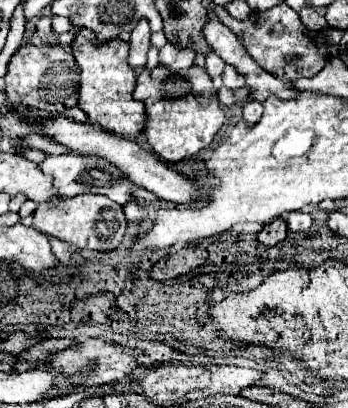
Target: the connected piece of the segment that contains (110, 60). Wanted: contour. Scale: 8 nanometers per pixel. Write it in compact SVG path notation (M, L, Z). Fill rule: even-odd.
M78 31L72 45L72 53L80 65L80 109L88 115L90 123L98 123L104 131L120 137L136 139L144 131L146 109L144 103L132 99L136 87L136 73L128 65L128 43L112 39L108 45L96 45L90 31Z

